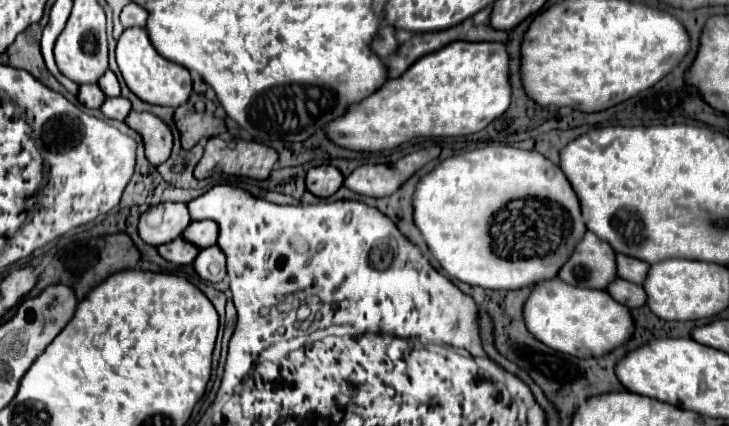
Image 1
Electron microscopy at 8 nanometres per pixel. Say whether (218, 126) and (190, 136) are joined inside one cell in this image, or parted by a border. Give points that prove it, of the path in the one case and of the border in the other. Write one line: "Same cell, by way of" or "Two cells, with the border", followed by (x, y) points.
Same cell, by way of (204, 126)

